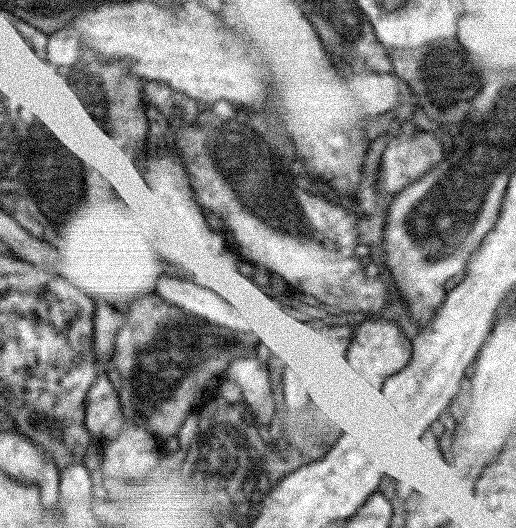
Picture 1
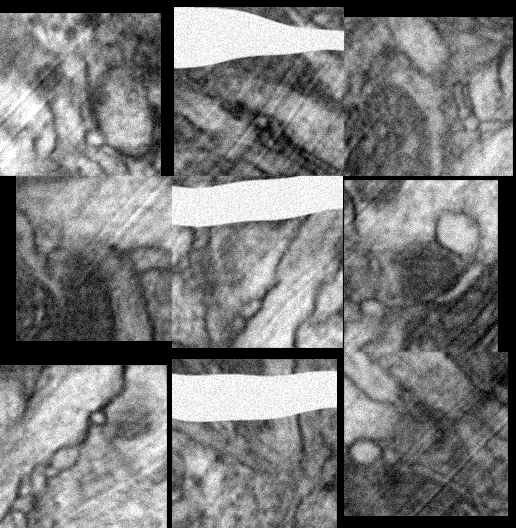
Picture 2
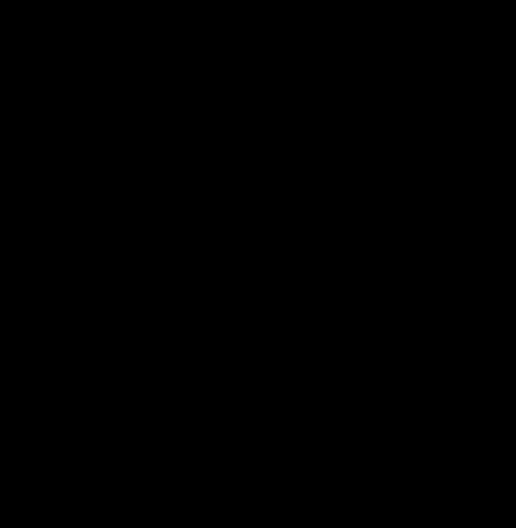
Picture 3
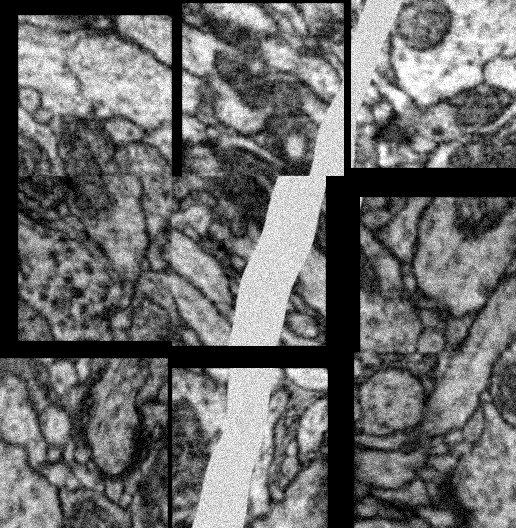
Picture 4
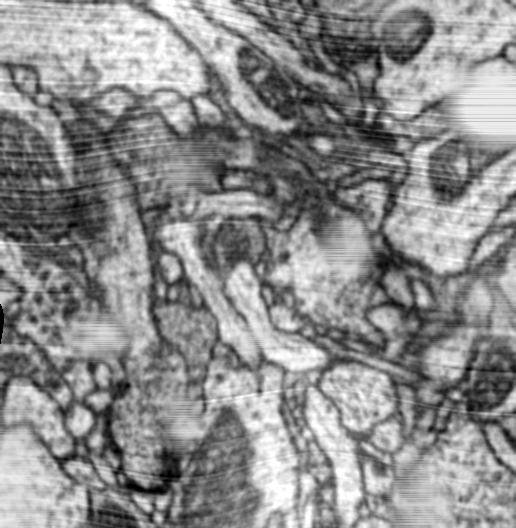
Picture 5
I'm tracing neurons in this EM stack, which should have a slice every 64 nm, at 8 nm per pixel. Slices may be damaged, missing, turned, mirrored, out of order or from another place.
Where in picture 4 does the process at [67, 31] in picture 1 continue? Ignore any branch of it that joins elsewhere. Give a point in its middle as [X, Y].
[28, 98]

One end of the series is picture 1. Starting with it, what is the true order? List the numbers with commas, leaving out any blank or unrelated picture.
1, 2, 4, 5

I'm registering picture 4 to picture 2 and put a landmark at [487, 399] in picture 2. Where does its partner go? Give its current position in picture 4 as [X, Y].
[310, 56]

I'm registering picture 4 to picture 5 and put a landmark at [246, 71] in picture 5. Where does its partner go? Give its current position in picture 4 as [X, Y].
[224, 77]

